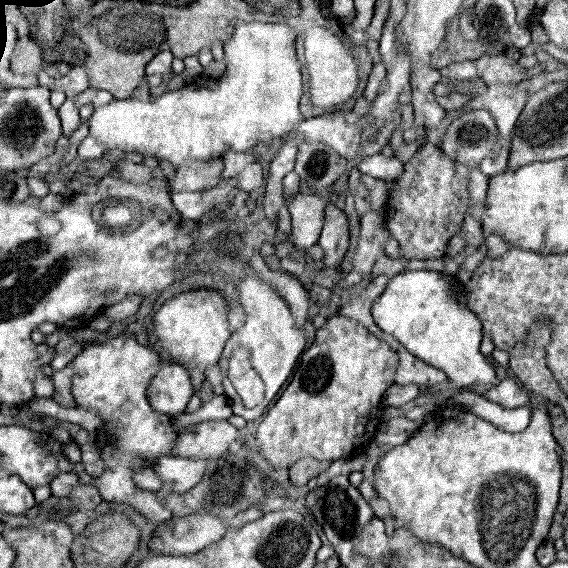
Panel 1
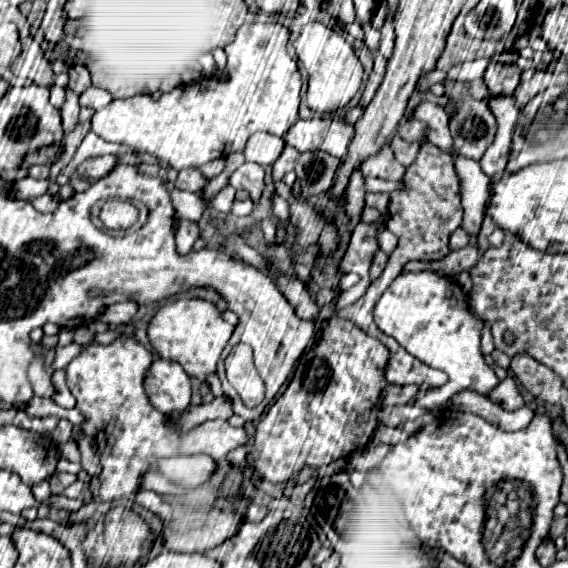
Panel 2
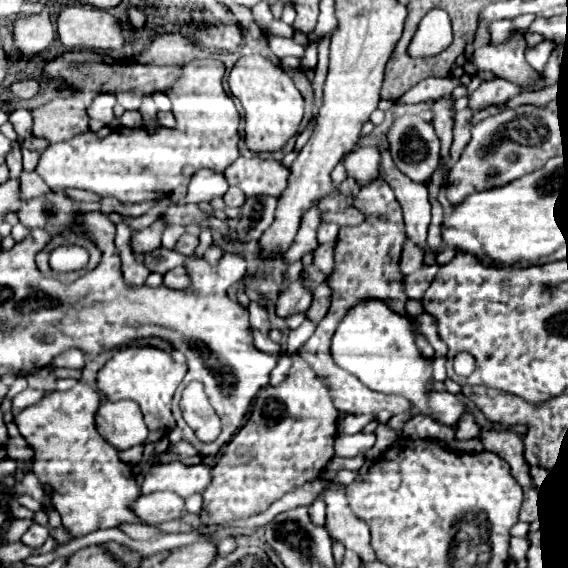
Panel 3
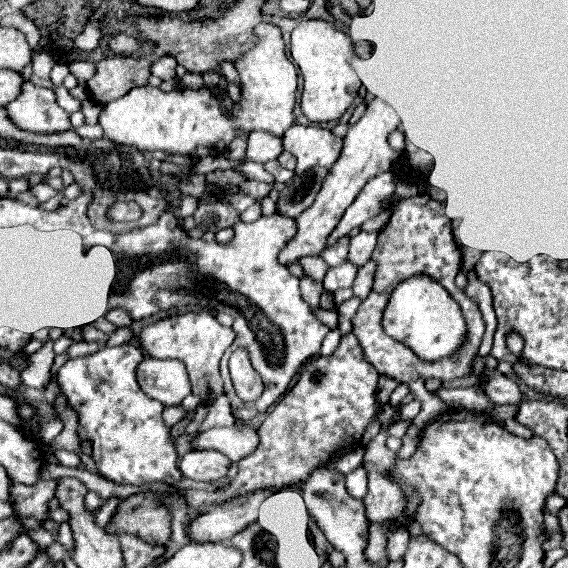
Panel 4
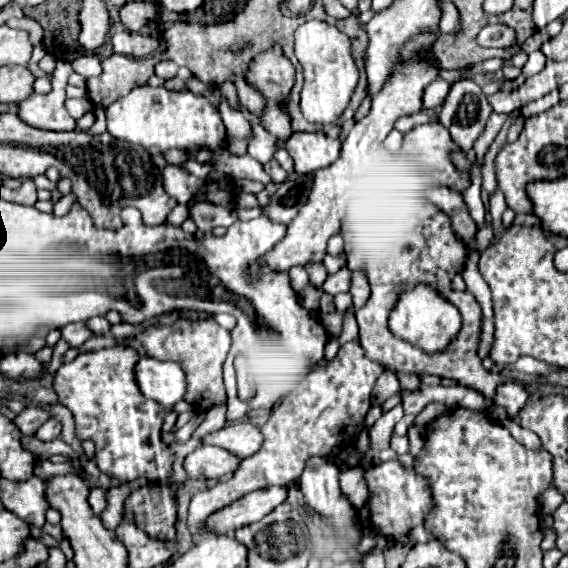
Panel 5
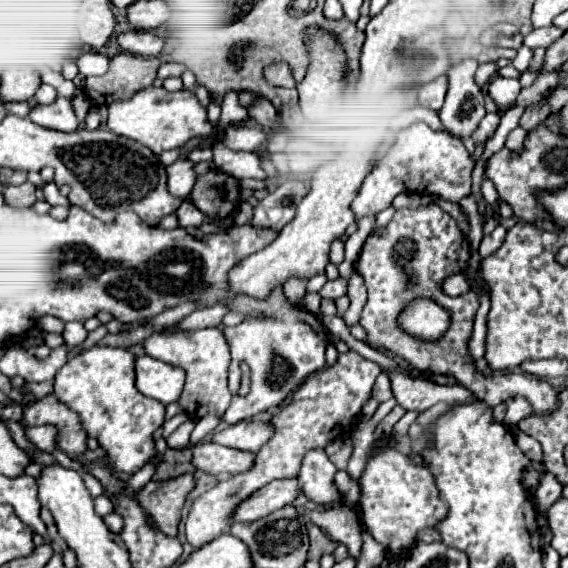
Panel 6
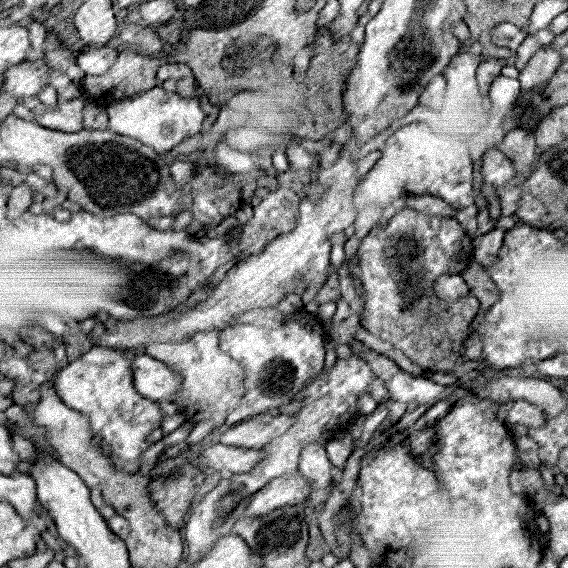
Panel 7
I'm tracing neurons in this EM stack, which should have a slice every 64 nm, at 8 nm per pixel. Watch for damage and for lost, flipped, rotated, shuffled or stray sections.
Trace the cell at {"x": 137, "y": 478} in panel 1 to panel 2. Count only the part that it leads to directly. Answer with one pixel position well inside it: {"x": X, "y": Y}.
{"x": 153, "y": 481}

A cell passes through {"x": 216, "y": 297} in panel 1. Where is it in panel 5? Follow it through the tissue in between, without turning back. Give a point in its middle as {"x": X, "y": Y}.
{"x": 204, "y": 347}

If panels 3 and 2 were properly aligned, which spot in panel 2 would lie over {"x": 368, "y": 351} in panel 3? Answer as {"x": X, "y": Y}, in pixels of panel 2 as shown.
{"x": 416, "y": 321}

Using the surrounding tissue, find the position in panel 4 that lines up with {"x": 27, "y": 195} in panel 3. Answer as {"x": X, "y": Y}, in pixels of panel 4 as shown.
{"x": 83, "y": 149}

